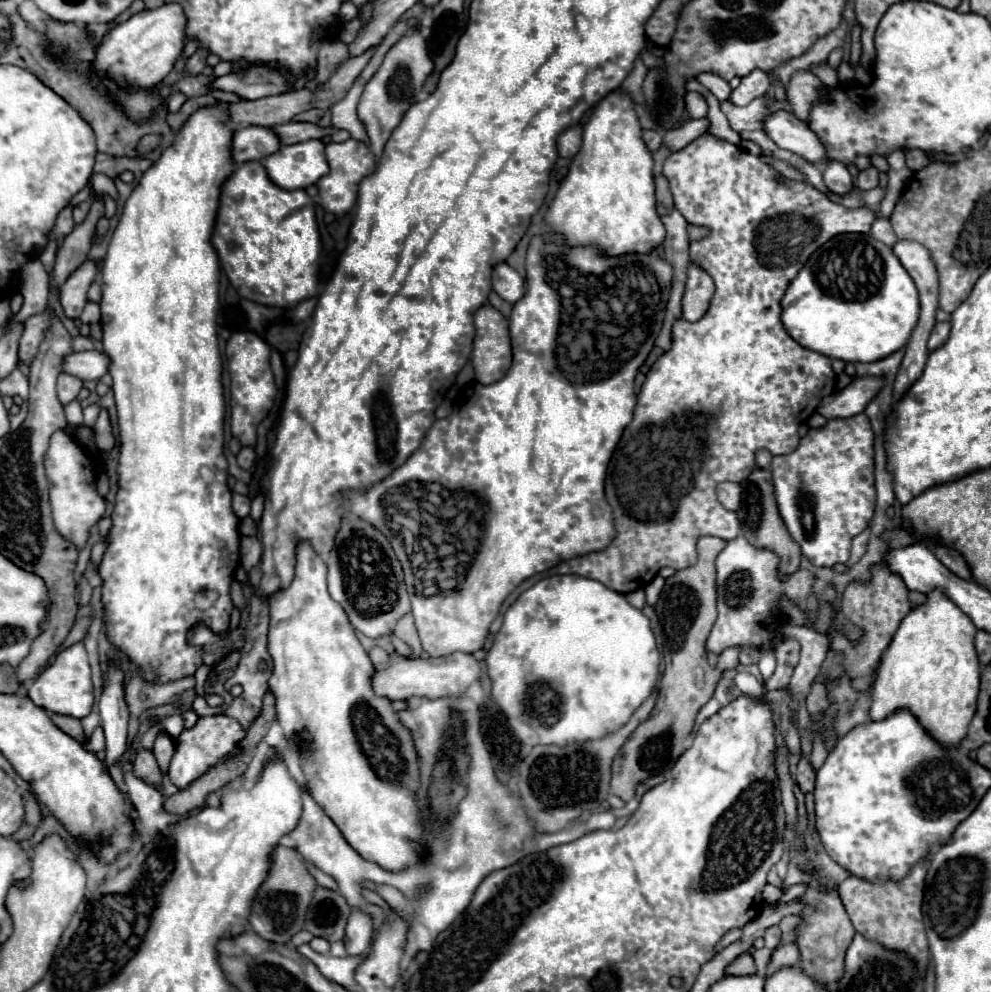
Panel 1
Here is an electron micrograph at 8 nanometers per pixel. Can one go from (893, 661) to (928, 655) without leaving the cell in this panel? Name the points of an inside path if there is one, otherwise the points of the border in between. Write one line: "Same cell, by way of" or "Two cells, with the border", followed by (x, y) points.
Same cell, by way of (911, 664)

